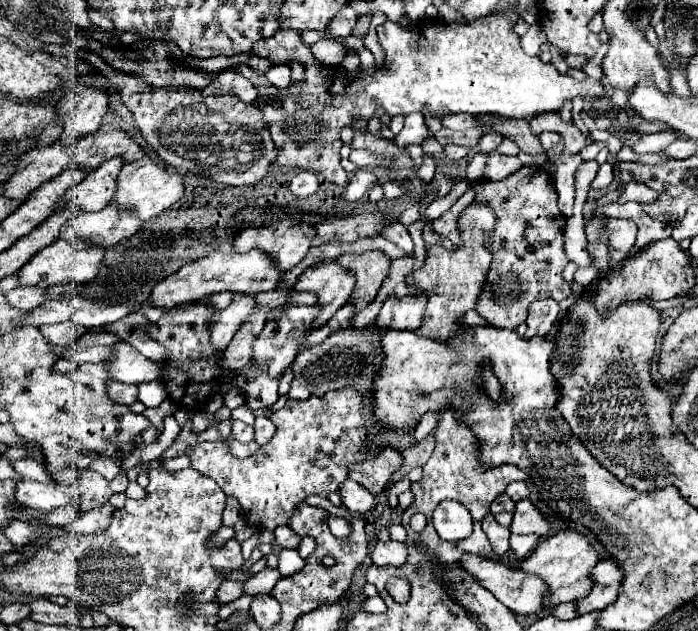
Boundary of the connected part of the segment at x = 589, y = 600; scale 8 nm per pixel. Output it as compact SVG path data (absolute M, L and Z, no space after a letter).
M609 556L609 558L599 562L599 566L593 570L591 576L595 578L595 586L593 586L593 590L587 598L577 602L579 614L593 612L593 610L603 610L609 604L613 604L615 598L617 598L621 580L623 580L623 570L617 566L615 558Z

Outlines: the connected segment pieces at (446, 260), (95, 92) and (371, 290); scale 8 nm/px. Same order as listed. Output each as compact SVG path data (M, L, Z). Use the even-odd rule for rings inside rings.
M473 202L465 210L461 210L457 218L463 246L457 246L455 250L445 250L443 246L427 246L423 266L409 278L409 284L417 284L429 294L425 322L419 328L421 336L433 340L449 340L459 326L459 316L475 308L475 298L479 296L487 268L491 264L491 250L487 248L487 244L491 242L491 236L495 232L495 220L495 210L489 204Z
M85 84L75 86L71 98L65 98L59 106L59 114L65 116L65 130L61 134L61 142L65 142L67 146L75 146L77 138L95 132L107 112L107 104L107 90Z
M369 250L363 254L343 254L337 262L355 272L357 284L351 294L355 298L355 306L359 312L365 308L381 290L381 284L389 278L391 272L391 258L381 250Z

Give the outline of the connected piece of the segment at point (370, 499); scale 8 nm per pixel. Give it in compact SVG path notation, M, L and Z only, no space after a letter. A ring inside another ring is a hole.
M355 480L343 482L343 486L339 486L339 490L341 490L343 506L351 512L365 514L375 506L375 496L369 490L365 490L361 484L357 484Z

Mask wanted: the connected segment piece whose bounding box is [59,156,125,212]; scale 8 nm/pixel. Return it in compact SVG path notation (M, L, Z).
M121 156L103 162L103 166L95 168L79 186L71 188L63 202L59 202L59 206L63 208L65 202L79 202L79 206L83 206L83 212L95 212L105 208L115 196L115 178L119 176L123 164L125 160Z

